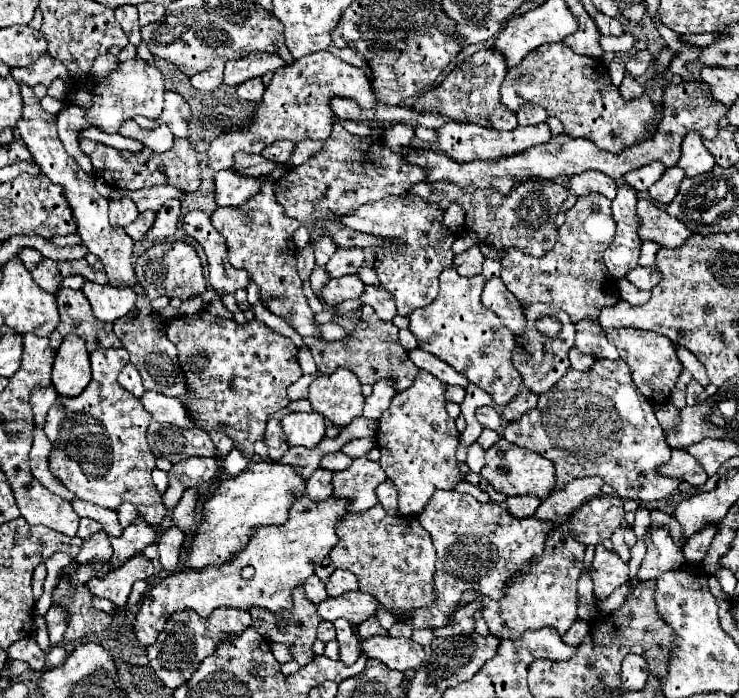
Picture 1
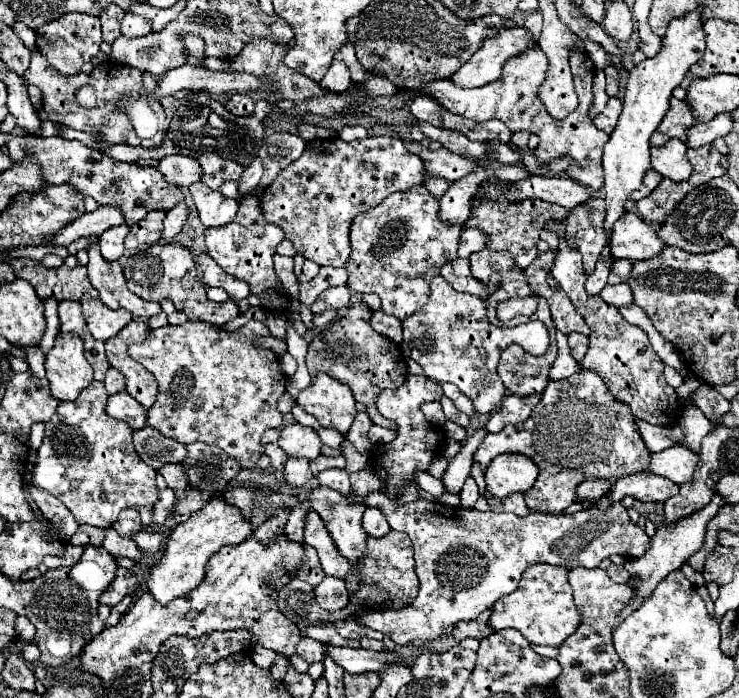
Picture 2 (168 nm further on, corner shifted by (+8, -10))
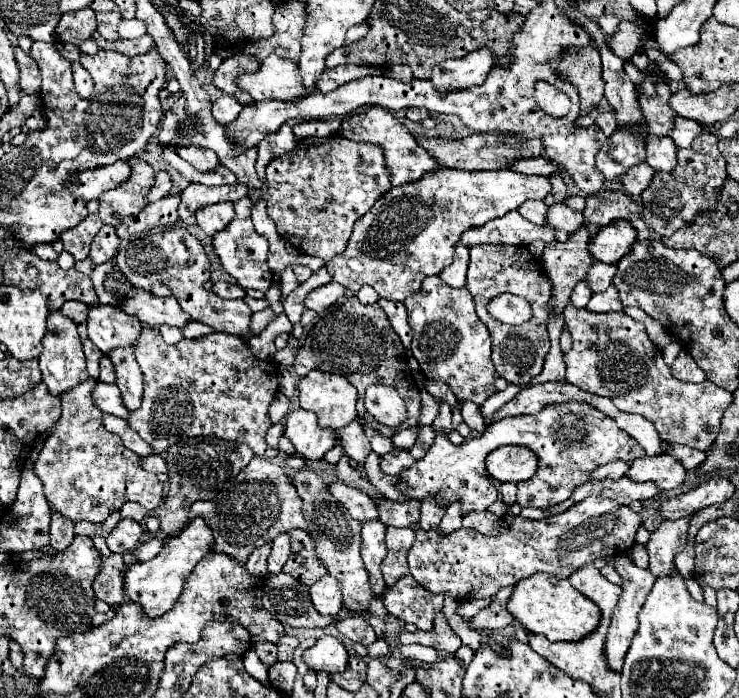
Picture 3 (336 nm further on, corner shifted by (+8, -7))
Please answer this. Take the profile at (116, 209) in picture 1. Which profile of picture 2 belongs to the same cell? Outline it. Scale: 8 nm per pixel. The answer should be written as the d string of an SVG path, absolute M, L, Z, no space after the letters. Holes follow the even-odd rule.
M125 224L121 226L115 226L115 228L109 228L101 234L101 240L99 240L99 248L101 248L101 256L107 258L107 260L119 260L123 256L123 240L127 236L129 228Z

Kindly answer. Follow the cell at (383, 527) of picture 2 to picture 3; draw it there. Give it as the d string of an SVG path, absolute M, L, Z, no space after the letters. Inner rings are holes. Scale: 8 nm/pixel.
M375 519L375 521L367 521L363 523L361 529L361 539L363 539L363 547L361 547L361 555L363 555L363 563L369 571L369 581L371 581L371 589L381 595L385 591L385 581L381 577L381 561L387 555L387 547L385 547L385 525Z

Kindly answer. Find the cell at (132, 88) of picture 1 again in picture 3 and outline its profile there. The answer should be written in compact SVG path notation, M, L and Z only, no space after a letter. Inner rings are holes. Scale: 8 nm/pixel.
M269 55L265 63L261 63L261 69L255 73L239 73L235 85L241 91L249 93L253 101L291 101L307 93L305 85L301 83L299 67L277 55Z

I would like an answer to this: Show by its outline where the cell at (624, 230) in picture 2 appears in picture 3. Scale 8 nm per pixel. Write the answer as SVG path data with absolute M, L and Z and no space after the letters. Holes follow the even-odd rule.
M619 219L609 223L597 235L591 237L589 251L597 261L617 263L631 251L635 243L637 243L637 229L629 221Z

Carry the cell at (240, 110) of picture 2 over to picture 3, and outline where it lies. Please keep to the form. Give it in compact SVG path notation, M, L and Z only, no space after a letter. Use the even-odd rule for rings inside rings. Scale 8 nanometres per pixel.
M223 95L213 103L213 117L219 123L229 125L231 121L235 121L239 117L241 109L243 109L243 105L237 99L233 99L231 95Z

